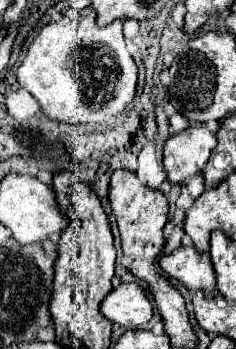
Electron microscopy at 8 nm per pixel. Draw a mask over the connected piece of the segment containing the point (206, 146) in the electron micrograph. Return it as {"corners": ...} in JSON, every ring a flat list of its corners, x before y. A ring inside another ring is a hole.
{"corners":[[189,126,167,138,163,146,163,164,169,182,183,184,185,178,195,176,207,164,213,148,215,134,207,126]]}

